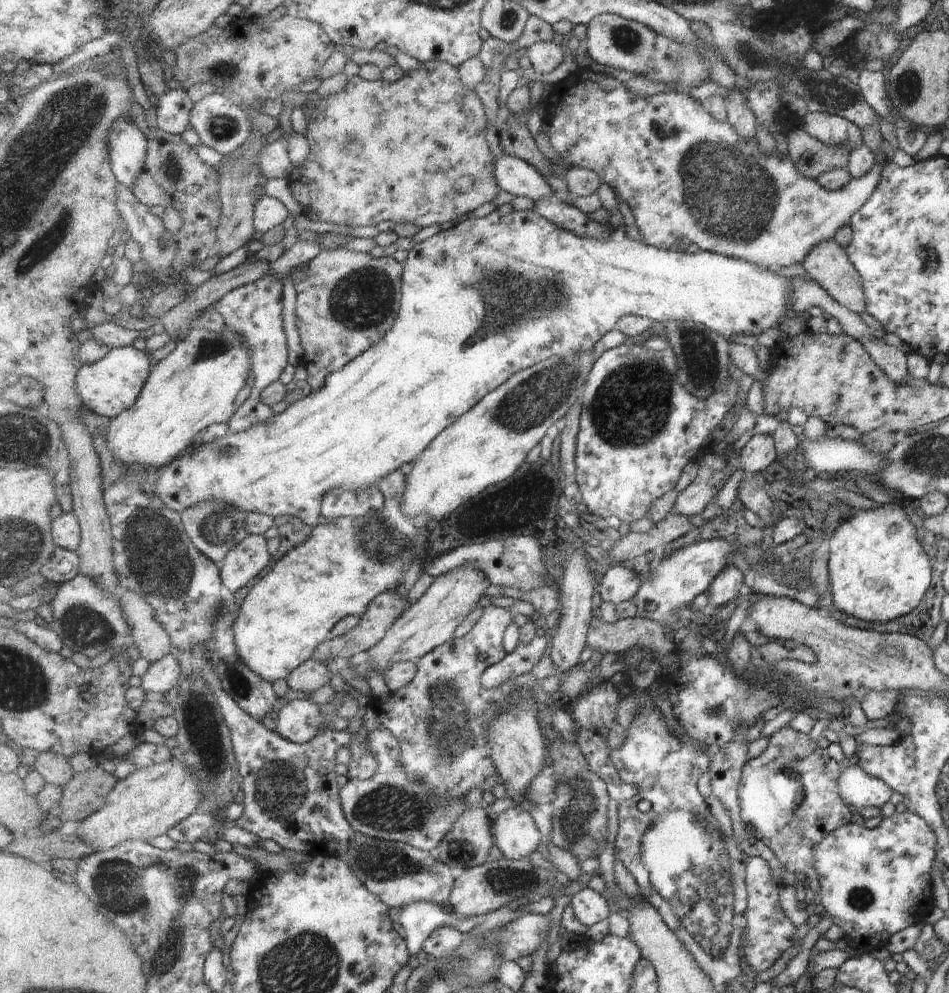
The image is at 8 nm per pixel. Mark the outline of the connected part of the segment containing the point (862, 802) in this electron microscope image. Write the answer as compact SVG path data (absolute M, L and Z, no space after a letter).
M856 764L840 770L836 783L841 800L856 810L861 807L880 809L892 792L882 780L865 774Z

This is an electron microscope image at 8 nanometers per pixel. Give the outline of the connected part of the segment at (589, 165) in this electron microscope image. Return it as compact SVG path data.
M584 67L577 68L568 77L557 82L552 90L544 96L543 106L545 107L544 120L549 126L547 133L553 150L560 154L567 164L595 171L601 177L602 182L618 190L621 200L631 208L636 226L647 245L658 249L671 250L675 249L678 241L684 241L685 243L696 244L701 251L709 251L734 259L746 260L764 269L769 268L773 270L799 264L799 262L803 262L804 258L815 246L833 239L837 230L847 223L850 216L866 203L866 200L878 183L881 168L885 165L884 159L876 158L876 164L861 178L850 178L849 182L840 189L828 191L816 181L809 180L801 175L796 170L796 167L792 165L787 155L782 159L783 156L776 151L773 156L768 158L760 152L754 139L747 141L741 138L740 132L728 120L722 123L717 122L707 110L705 101L693 99L691 95L683 91L671 92L671 90L668 93L659 93L652 97L635 97L630 89L625 86L624 82L613 80L605 76L605 74Z

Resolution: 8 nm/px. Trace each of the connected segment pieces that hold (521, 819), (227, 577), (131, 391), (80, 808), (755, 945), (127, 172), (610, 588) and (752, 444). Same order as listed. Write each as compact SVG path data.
M525 807L507 809L493 818L495 845L507 859L527 858L550 838L541 834L531 812Z
M249 535L229 551L220 574L229 590L237 592L243 586L249 586L271 564L266 541L263 535Z
M132 346L113 347L105 358L83 364L77 373L77 394L81 397L85 408L114 419L136 404L152 372L153 362L146 350L140 351Z
M95 767L86 773L75 773L64 788L62 804L55 816L62 821L83 822L106 804L108 796L114 791L118 778L113 773Z
M750 857L746 878L748 886L747 910L745 910L747 928L745 928L742 947L746 963L756 972L771 968L781 953L793 945L795 927L779 906L777 883L769 874L767 863L762 858Z
M119 117L108 134L109 158L119 183L133 189L135 179L142 173L148 156L148 138L133 123L132 118Z
M613 565L604 574L597 592L603 601L619 604L633 601L642 585L642 577L623 566Z
M770 433L756 434L744 446L739 467L745 474L767 473L776 461L775 447Z

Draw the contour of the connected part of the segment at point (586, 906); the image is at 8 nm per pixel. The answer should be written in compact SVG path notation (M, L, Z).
M587 888L571 896L571 906L575 917L587 928L607 921L612 913L607 900L599 892Z

